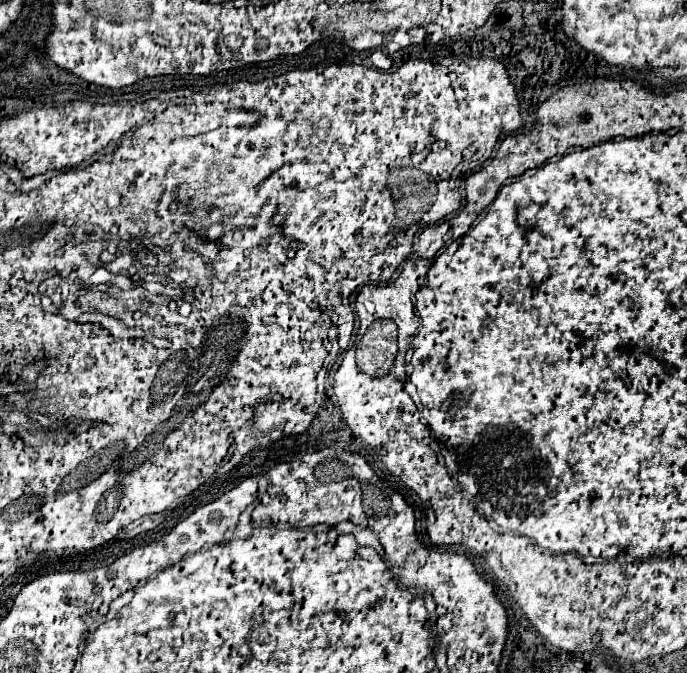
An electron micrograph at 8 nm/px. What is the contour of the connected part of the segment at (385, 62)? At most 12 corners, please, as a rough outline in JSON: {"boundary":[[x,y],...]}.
{"boundary":[[381,50],[371,54],[373,66],[387,71],[391,68],[391,58]]}

